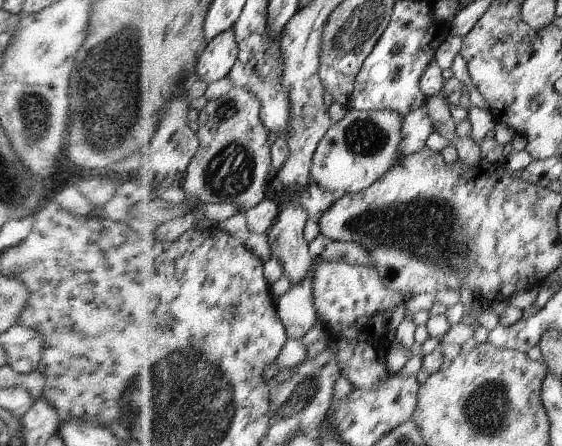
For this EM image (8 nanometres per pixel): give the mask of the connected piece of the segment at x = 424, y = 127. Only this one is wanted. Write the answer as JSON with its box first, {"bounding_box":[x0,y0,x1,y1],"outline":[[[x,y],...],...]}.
{"bounding_box":[399,107,433,162],"outline":[[[427,107],[412,110],[403,116],[403,142],[399,146],[399,162],[404,161],[407,155],[418,153],[425,148],[425,140],[433,131],[433,122],[429,120]]]}

